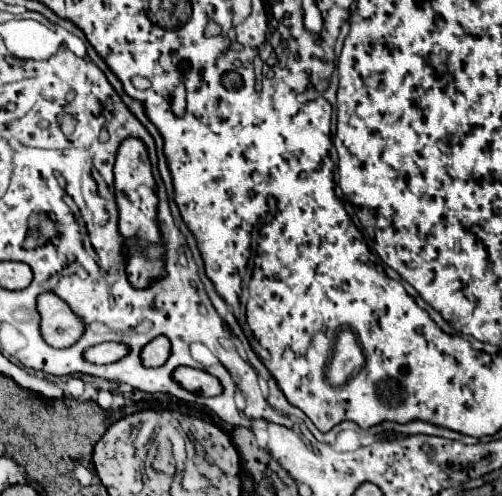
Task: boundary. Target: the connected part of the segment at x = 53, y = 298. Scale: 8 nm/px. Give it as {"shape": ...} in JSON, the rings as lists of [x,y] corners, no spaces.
{"shape":[[[41,293],[37,309],[41,313],[41,335],[51,347],[71,347],[85,333],[83,319],[55,293]]]}

